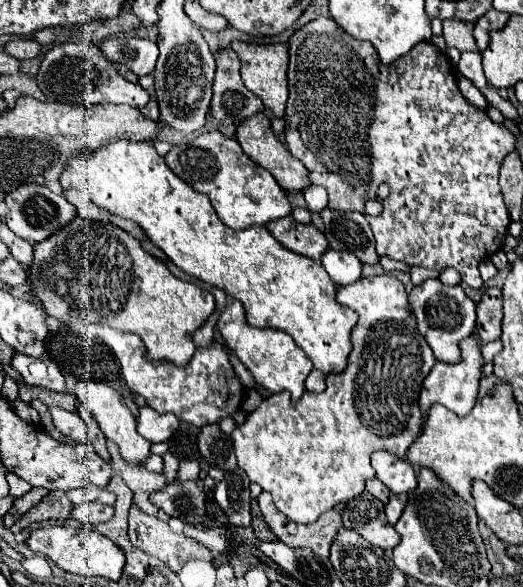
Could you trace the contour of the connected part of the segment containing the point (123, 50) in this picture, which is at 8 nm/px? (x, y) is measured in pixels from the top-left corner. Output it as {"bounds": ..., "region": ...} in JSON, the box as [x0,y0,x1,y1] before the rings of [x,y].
{"bounds":[98,38,158,76],"region":[[[108,38],[98,48],[112,64],[124,64],[136,76],[152,74],[158,58],[156,42],[144,38]]]}

